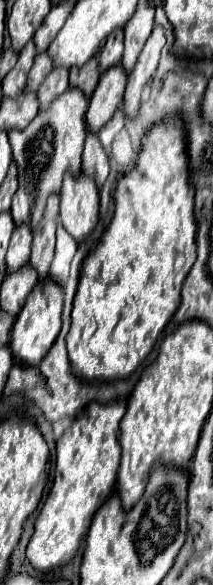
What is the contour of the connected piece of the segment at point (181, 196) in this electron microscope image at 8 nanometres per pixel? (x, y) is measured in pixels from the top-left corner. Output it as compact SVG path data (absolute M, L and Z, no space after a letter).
M171 115L163 121L157 121L145 135L141 149L139 149L139 157L137 163L133 167L133 171L129 171L129 175L123 175L117 183L115 189L115 213L113 219L109 223L109 227L105 229L105 233L101 235L97 247L83 259L83 267L81 267L81 277L79 277L79 287L75 293L75 301L73 301L73 313L71 313L71 331L67 335L67 353L69 353L69 361L73 367L73 373L79 375L79 379L91 381L91 379L123 379L129 377L139 363L151 353L159 333L163 331L163 327L167 325L167 321L171 319L171 315L177 311L179 301L181 301L181 285L189 273L189 269L195 263L195 231L197 231L197 221L193 215L193 197L195 197L195 187L189 179L189 155L187 155L187 141L185 141L185 123L179 115Z

